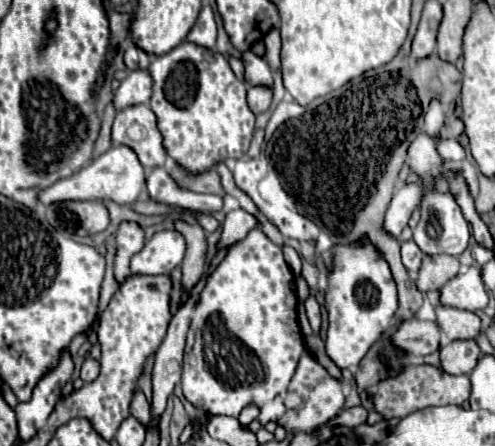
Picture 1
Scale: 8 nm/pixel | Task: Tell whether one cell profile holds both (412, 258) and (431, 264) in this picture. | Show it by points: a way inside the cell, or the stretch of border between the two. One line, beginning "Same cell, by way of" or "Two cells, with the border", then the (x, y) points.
Two cells, with the border (415, 278), (418, 274), (418, 271), (420, 270), (422, 259), (425, 257), (425, 255)

